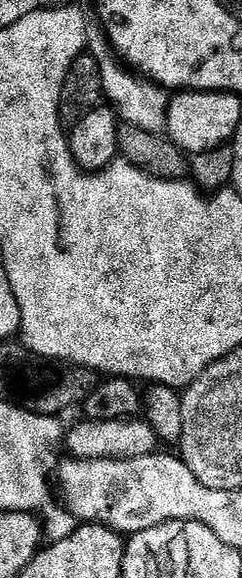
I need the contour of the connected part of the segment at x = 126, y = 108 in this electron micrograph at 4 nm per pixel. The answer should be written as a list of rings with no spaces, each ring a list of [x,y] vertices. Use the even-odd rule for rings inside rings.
[[[90,20],[86,24],[86,50],[100,64],[100,80],[105,101],[109,103],[119,123],[132,128],[144,128],[144,132],[161,135],[166,129],[166,108],[168,94],[163,87],[142,77],[141,74],[127,68],[107,38],[105,30],[97,21]]]

